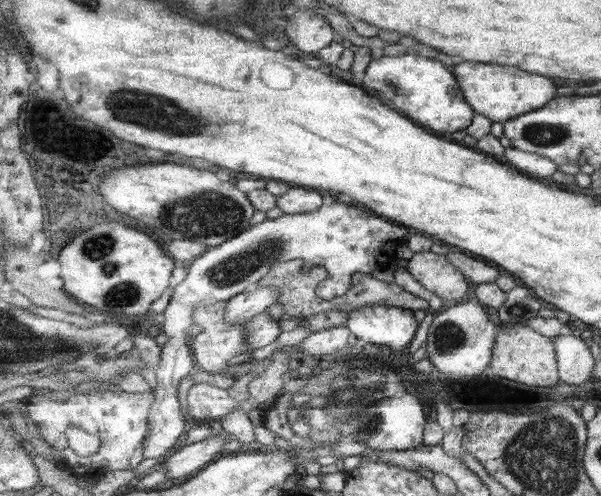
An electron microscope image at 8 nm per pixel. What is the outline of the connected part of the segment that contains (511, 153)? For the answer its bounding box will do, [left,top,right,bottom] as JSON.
[505,146,559,179]

